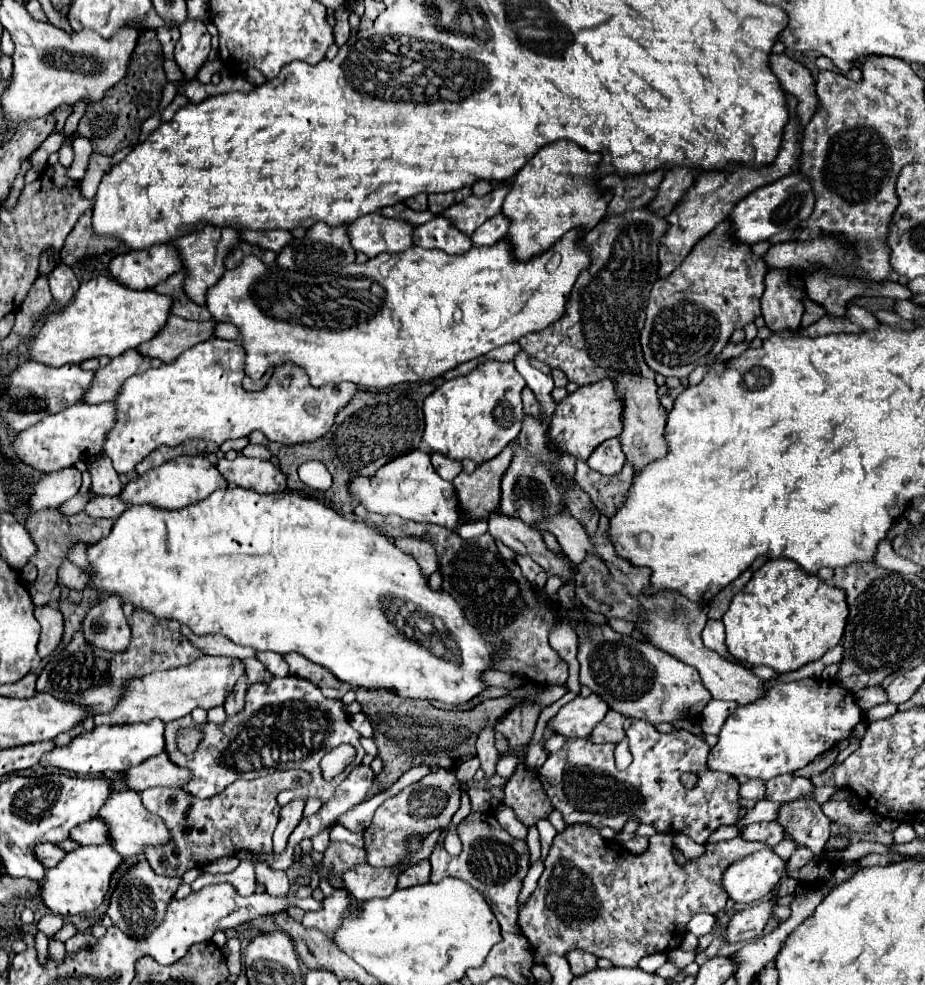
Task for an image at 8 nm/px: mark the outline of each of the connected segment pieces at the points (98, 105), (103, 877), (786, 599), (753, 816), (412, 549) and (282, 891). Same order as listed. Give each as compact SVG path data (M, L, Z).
M145 28L139 36L135 52L131 54L125 78L113 88L109 88L103 100L87 106L87 112L79 122L77 134L89 138L89 142L93 144L93 152L99 152L105 156L113 156L115 152L135 144L141 134L141 124L157 112L165 84L167 84L167 78L163 72L161 44L155 36L155 30Z
M79 846L77 850L69 852L59 866L51 868L47 876L41 880L43 886L43 904L61 916L75 916L75 914L85 914L93 912L101 906L105 896L111 890L111 878L117 872L117 868L123 864L123 856L111 846Z
M785 558L769 560L751 576L745 588L733 596L729 610L723 616L723 624L727 632L727 648L737 660L749 662L751 666L763 664L773 668L777 674L791 672L813 660L819 660L829 648L833 648L841 640L847 614L849 610L843 590L829 586L817 576L803 572L791 560Z
M759 800L759 802L745 814L745 818L739 820L735 826L741 828L741 826L747 826L747 824L759 822L759 820L775 820L777 808L779 808L777 802L771 802L771 800Z
M395 538L395 544L399 550L407 552L409 556L413 556L421 568L421 574L425 578L429 578L435 570L437 570L437 560L435 560L435 550L431 548L431 544L427 544L425 540L419 538Z
M239 850L235 854L239 860L247 860L255 866L255 874L257 874L257 882L267 884L267 894L273 898L283 898L289 894L289 880L285 876L285 872L273 872L269 870L269 866L257 858L251 858L247 854L247 850Z

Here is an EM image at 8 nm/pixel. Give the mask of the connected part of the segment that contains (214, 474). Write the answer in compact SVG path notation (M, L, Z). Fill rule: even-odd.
M177 456L153 470L137 476L135 480L129 480L123 486L119 500L123 500L127 504L127 508L147 504L147 506L161 508L161 510L179 510L179 508L201 502L203 498L207 498L211 492L215 492L219 488L227 488L227 480L203 456Z

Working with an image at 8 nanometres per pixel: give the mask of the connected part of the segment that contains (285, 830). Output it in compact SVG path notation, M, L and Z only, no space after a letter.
M293 800L293 802L289 802L287 806L281 808L281 820L279 820L277 830L273 834L273 852L275 854L285 850L289 834L295 830L295 826L303 818L303 806L305 806L303 800Z

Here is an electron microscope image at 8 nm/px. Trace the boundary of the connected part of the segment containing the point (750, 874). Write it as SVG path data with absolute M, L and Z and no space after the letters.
M761 850L731 864L723 876L723 886L731 900L751 904L769 896L783 872L785 860L781 860L773 850Z

